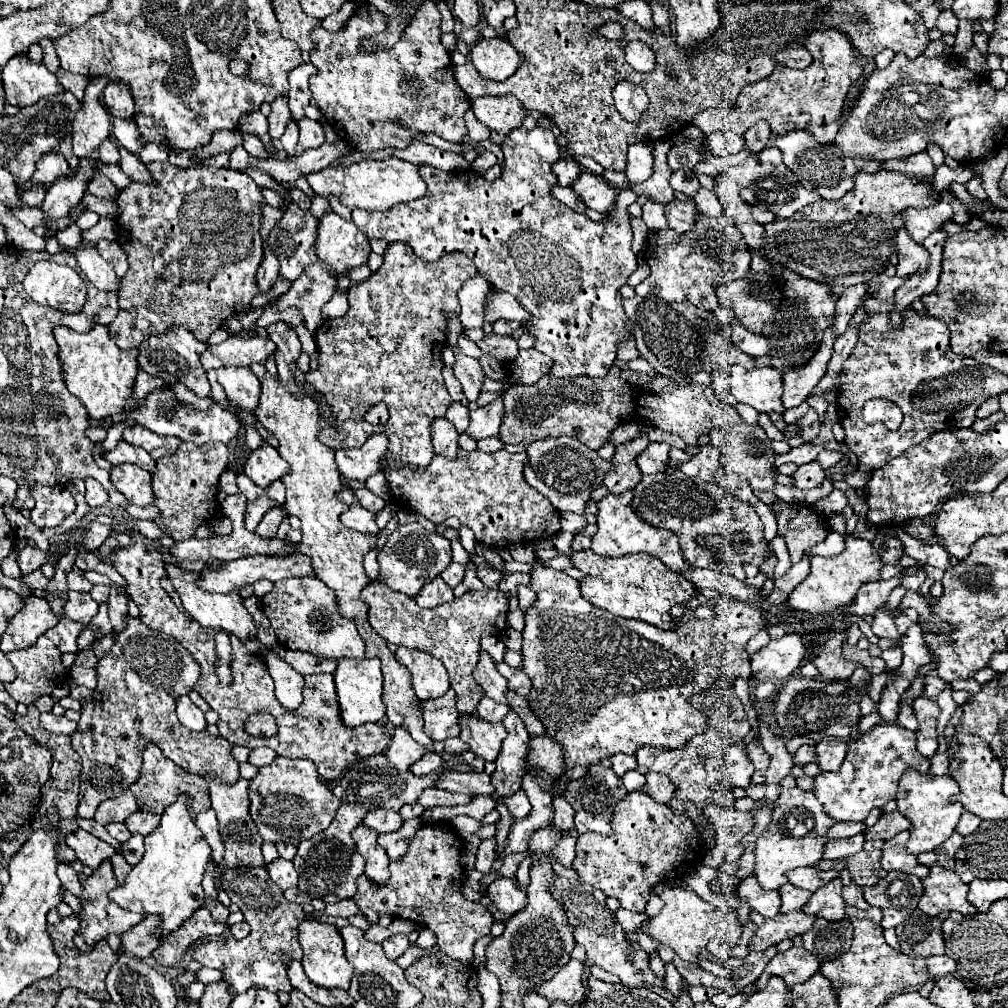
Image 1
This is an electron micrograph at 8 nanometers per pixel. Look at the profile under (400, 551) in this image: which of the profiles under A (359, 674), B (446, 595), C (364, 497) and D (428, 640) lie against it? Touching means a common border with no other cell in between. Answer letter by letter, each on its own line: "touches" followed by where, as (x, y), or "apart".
A: apart
B: touches (424, 585)
C: apart
D: touches (394, 589)

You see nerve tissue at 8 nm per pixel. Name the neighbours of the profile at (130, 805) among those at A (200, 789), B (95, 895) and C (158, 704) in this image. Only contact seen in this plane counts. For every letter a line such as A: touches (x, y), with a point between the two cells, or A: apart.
A: touches (135, 798)
B: apart
C: touches (107, 799)

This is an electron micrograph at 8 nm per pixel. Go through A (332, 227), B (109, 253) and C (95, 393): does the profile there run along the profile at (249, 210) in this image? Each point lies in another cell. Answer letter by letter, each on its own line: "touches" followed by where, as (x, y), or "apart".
A: apart
B: touches (126, 257)
C: touches (116, 343)

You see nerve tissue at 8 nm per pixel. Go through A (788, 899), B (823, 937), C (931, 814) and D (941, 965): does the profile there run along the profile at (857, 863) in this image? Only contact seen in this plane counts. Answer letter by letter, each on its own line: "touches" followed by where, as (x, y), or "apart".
A: apart
B: apart
C: apart
D: apart

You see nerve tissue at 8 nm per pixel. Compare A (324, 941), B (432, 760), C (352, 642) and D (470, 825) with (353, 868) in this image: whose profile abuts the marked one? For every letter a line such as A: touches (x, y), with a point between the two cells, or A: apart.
A: apart
B: touches (430, 771)
C: apart
D: apart

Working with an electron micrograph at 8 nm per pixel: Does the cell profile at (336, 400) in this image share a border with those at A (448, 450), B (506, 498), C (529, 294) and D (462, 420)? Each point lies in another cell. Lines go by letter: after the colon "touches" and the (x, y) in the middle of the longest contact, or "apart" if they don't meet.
A: touches (430, 433)
B: touches (410, 467)
C: touches (436, 259)
D: touches (447, 408)

